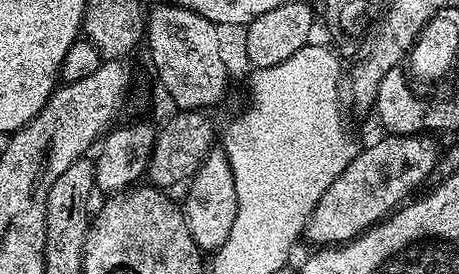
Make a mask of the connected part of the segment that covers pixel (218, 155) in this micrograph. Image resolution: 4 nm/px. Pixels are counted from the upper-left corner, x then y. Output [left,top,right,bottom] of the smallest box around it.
[183,151,237,253]

